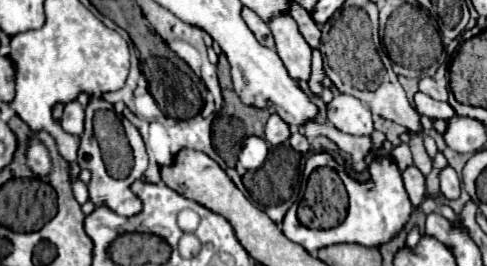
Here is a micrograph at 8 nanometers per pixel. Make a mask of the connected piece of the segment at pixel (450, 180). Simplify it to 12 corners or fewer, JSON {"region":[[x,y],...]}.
{"region":[[440,170],[440,192],[448,200],[460,196],[456,170]]}

